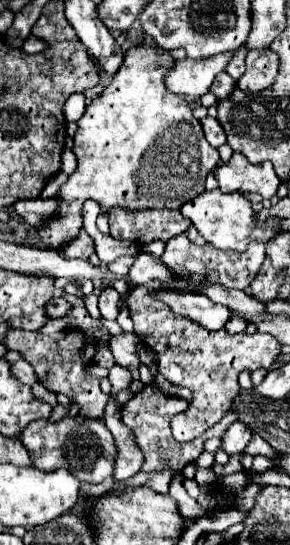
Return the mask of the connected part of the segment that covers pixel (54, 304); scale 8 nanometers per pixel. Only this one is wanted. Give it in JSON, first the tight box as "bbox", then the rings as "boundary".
{"bbox":[47,298,71,318],"boundary":[[[53,298],[47,304],[47,314],[49,314],[49,318],[61,318],[69,312],[69,308],[71,308],[71,304],[65,298]]]}

